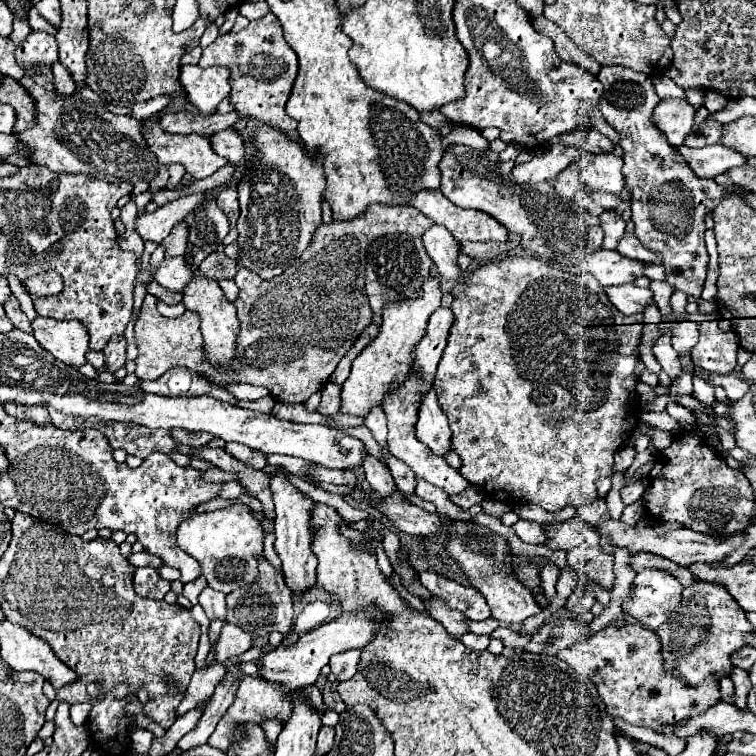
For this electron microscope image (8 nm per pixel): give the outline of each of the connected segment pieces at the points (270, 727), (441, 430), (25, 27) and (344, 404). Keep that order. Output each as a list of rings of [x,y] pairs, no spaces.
[[[263,721],[261,727],[265,729],[265,737],[269,737],[269,745],[277,745],[277,737],[279,737],[283,725],[279,721]]]
[[[431,387],[421,399],[415,429],[417,429],[417,439],[425,443],[433,453],[445,455],[451,449],[451,429],[437,401],[435,387]]]
[[[15,15],[15,23],[13,23],[13,33],[11,33],[11,41],[15,43],[15,47],[21,45],[21,41],[25,41],[25,37],[31,33],[29,23],[25,21],[25,17]]]
[[[429,277],[423,283],[419,299],[385,305],[383,323],[377,339],[357,355],[351,367],[351,375],[341,387],[339,413],[365,417],[373,407],[381,407],[381,401],[389,393],[393,393],[393,389],[397,389],[397,385],[401,385],[401,381],[409,375],[409,369],[413,365],[413,349],[417,347],[417,341],[425,337],[425,325],[433,309],[439,309],[439,305],[441,305],[441,289],[435,277]]]

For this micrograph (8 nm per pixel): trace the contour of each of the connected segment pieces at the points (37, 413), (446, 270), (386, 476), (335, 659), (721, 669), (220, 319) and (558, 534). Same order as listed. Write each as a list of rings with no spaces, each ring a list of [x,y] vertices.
[[[15,403],[5,405],[5,411],[15,411],[15,419],[33,419],[37,425],[45,425],[51,421],[49,413],[43,407],[19,407]]]
[[[433,225],[431,229],[427,229],[423,233],[423,243],[425,249],[429,253],[429,257],[433,259],[433,263],[437,265],[437,271],[443,279],[457,283],[463,277],[463,271],[457,265],[457,257],[459,257],[459,243],[455,241],[455,237],[441,225]]]
[[[367,455],[365,461],[363,461],[363,469],[365,469],[365,477],[367,477],[371,489],[373,489],[381,499],[391,497],[391,495],[397,491],[397,485],[395,485],[395,481],[393,481],[389,469],[387,469],[381,461],[377,461],[375,457]]]
[[[353,649],[353,651],[345,651],[345,653],[339,653],[339,655],[331,657],[329,667],[335,673],[337,681],[349,681],[355,675],[357,663],[359,663],[359,655],[361,655],[361,651]]]
[[[697,581],[695,585],[683,589],[681,605],[657,631],[665,669],[677,673],[689,687],[699,685],[705,677],[717,677],[719,681],[723,677],[731,677],[735,669],[731,655],[749,647],[749,643],[745,643],[745,635],[749,633],[755,631],[739,603],[719,585],[709,585],[705,581]]]
[[[193,267],[193,273],[195,273],[195,279],[185,287],[183,291],[183,305],[191,311],[197,311],[199,317],[201,317],[201,333],[203,333],[203,353],[205,353],[205,359],[211,363],[211,365],[219,365],[219,367],[225,367],[229,365],[229,361],[233,361],[233,351],[237,349],[237,337],[239,337],[239,321],[237,321],[237,315],[235,315],[235,307],[233,303],[229,303],[225,297],[223,297],[223,291],[221,287],[217,285],[217,281],[211,281],[211,279],[203,279],[197,271],[197,267]]]
[[[579,515],[563,523],[543,525],[543,531],[547,537],[545,547],[553,551],[563,549],[569,553],[575,547],[599,547],[601,541],[601,535],[595,531],[595,527],[583,521]]]

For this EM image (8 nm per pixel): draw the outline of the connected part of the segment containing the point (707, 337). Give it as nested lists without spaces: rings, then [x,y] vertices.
[[[717,320],[699,323],[699,333],[699,343],[691,351],[693,363],[711,373],[731,373],[740,346],[736,333],[719,329]]]

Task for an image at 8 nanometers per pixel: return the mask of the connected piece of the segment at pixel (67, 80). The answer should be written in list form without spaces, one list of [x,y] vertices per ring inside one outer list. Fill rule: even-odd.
[[[61,63],[53,65],[53,85],[55,85],[55,93],[59,93],[63,97],[73,95],[73,91],[75,91],[75,83],[73,83],[69,71]]]

